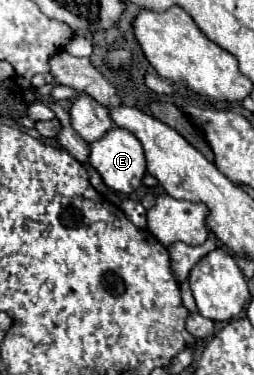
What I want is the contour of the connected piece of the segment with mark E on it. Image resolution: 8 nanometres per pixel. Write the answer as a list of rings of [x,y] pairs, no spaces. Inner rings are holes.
[[[113,126],[107,130],[99,140],[89,142],[89,162],[91,166],[101,174],[103,182],[123,194],[133,194],[145,176],[145,156],[143,156],[143,146],[141,142],[125,128]]]

